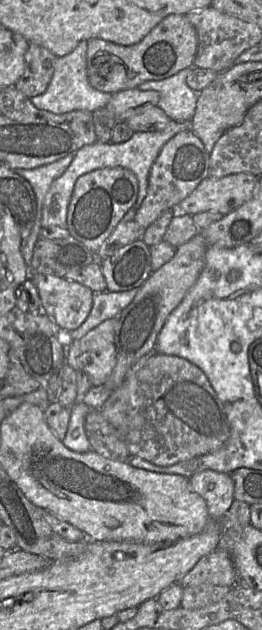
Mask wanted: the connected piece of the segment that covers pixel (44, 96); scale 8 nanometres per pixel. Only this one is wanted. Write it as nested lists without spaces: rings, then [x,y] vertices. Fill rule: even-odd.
[[[82,40],[72,52],[57,57],[53,76],[46,91],[29,99],[37,109],[55,114],[63,114],[74,110],[93,112],[107,105],[112,94],[96,90],[88,81],[86,64],[87,48],[88,40]]]

